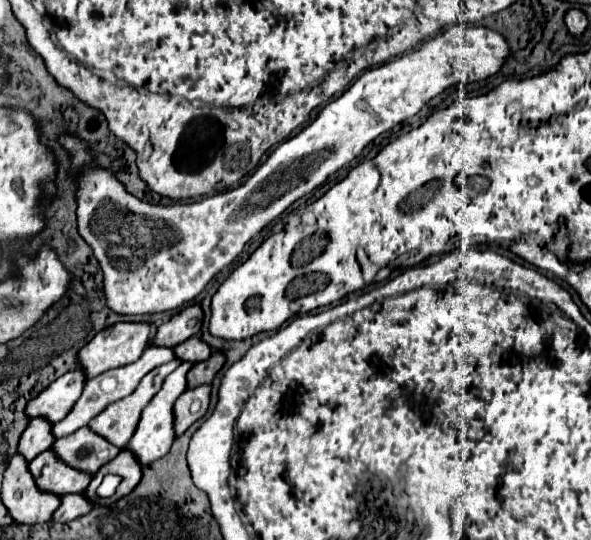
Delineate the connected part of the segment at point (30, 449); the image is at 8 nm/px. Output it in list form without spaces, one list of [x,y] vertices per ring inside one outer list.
[[[36,418],[36,420],[30,420],[28,428],[24,430],[22,438],[20,438],[20,444],[18,444],[18,452],[26,458],[26,460],[32,460],[36,458],[40,452],[48,450],[52,446],[52,440],[56,440],[52,436],[52,422],[50,420],[44,420],[44,418]]]

